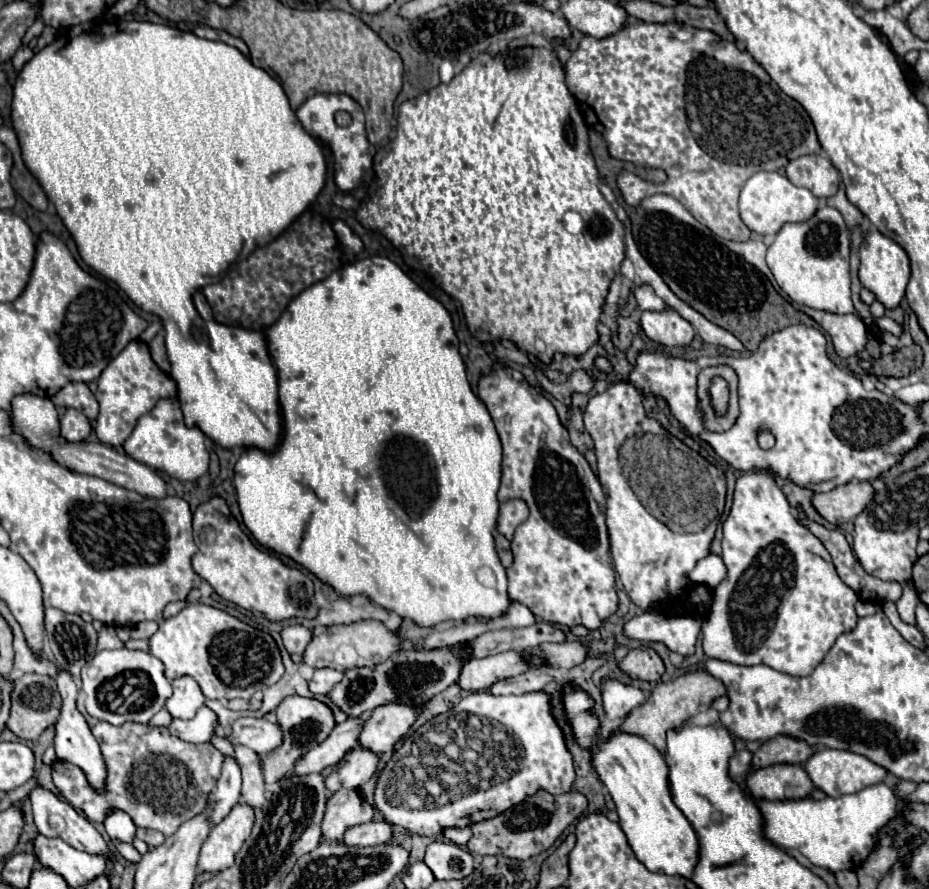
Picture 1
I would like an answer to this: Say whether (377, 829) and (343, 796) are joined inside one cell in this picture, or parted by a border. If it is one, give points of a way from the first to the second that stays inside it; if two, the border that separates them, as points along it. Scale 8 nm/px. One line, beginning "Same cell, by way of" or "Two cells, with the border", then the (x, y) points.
Two cells, with the border (341, 841), (344, 837), (344, 832), (348, 828), (358, 824), (365, 824), (375, 819)

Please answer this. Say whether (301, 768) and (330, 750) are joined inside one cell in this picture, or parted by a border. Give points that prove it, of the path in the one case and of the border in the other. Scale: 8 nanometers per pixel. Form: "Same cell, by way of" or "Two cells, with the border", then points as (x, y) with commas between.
Same cell, by way of (315, 756)

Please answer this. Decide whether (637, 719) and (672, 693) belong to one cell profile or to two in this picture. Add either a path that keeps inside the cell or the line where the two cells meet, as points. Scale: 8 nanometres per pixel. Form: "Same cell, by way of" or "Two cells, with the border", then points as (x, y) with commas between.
Same cell, by way of (659, 716)

